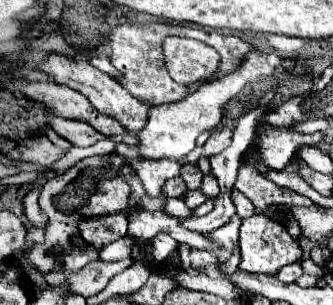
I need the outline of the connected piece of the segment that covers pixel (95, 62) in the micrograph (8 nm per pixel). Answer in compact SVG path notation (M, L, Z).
M93 56L90 58L89 63L96 69L112 77L117 78L121 76L121 73L112 66L107 57Z

